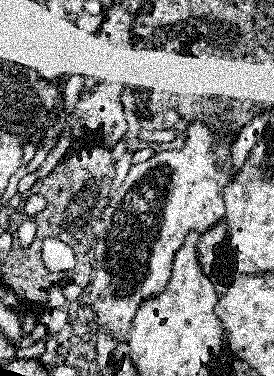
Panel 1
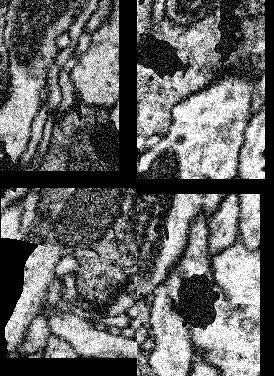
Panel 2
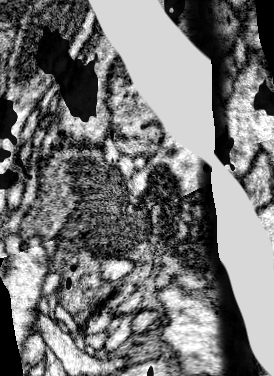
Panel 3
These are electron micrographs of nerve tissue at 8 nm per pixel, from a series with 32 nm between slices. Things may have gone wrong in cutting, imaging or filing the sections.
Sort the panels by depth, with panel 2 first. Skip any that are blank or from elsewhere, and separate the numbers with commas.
2, 3, 1

